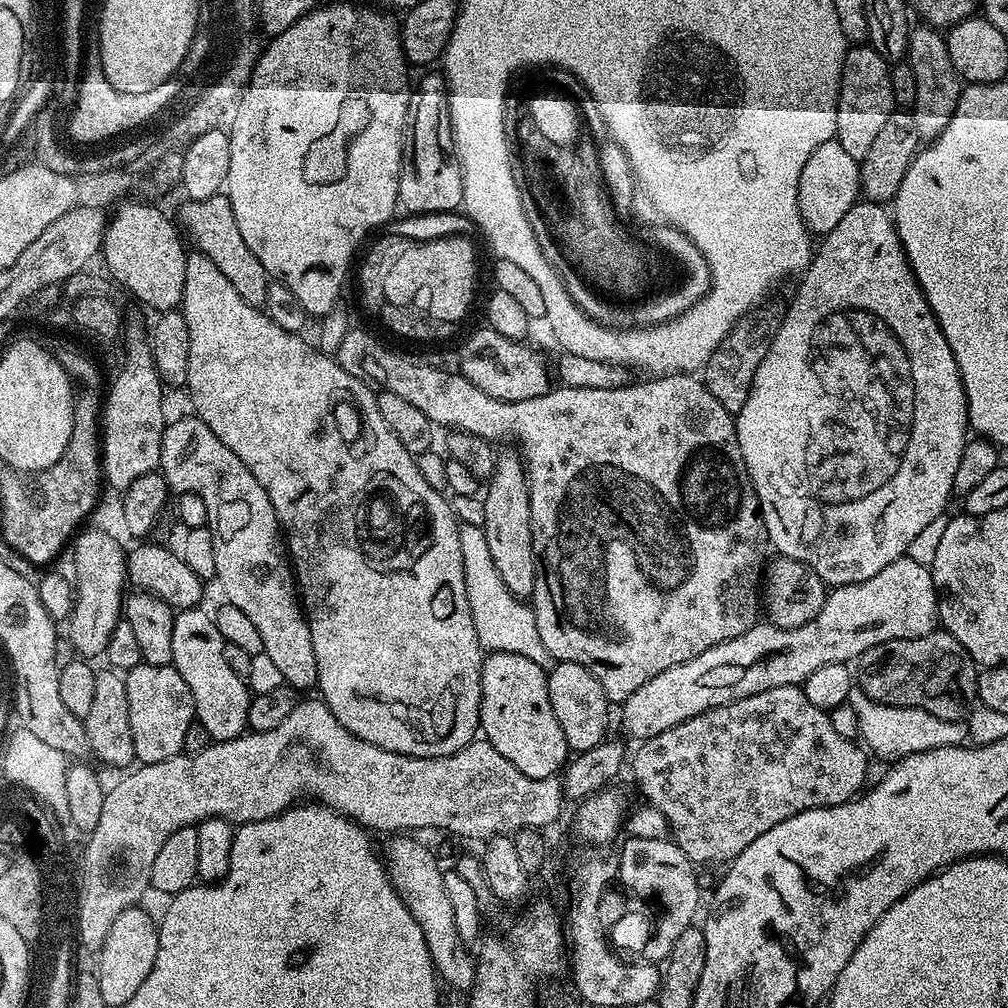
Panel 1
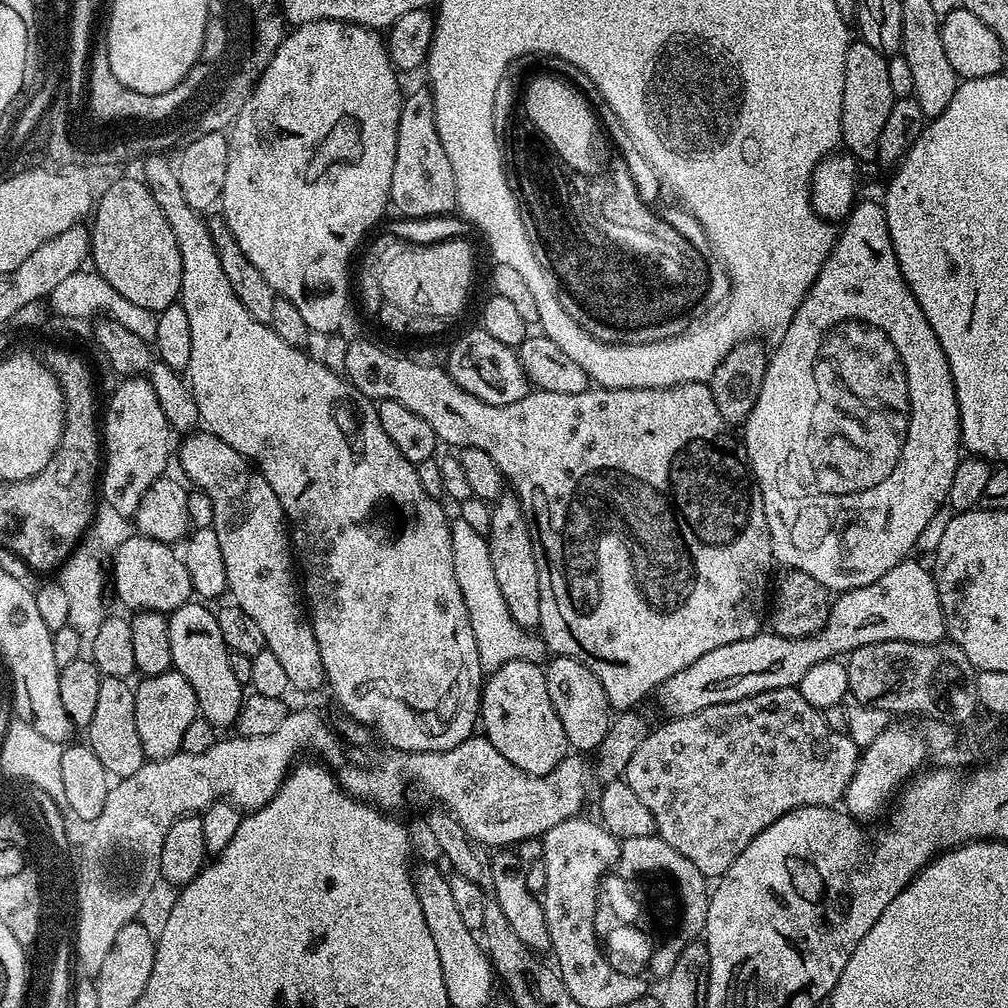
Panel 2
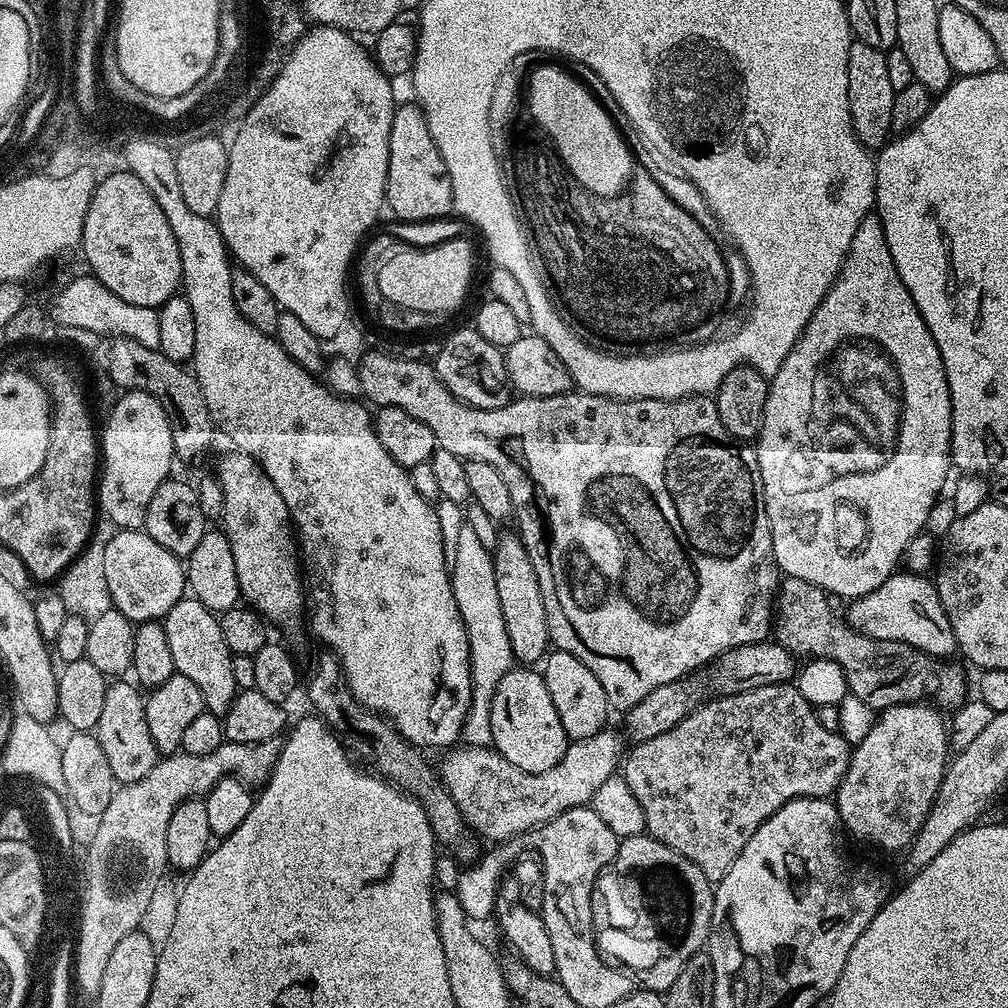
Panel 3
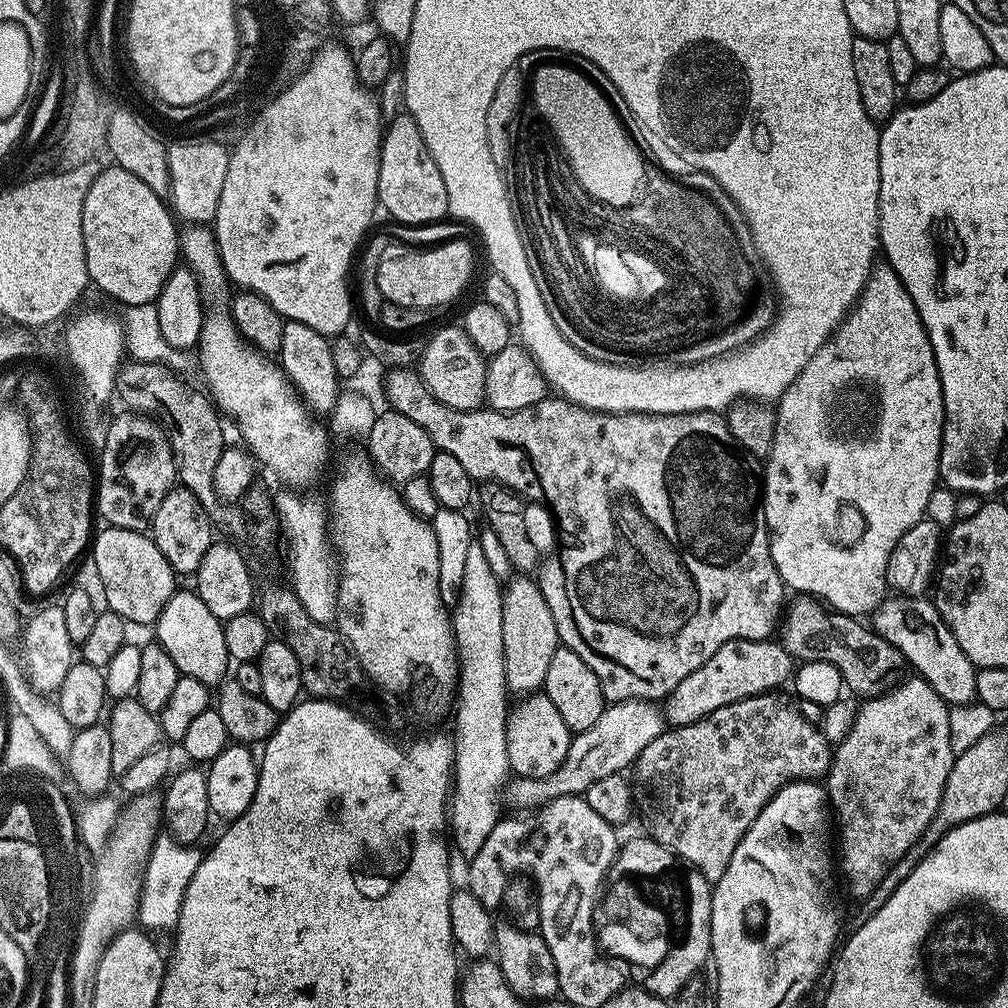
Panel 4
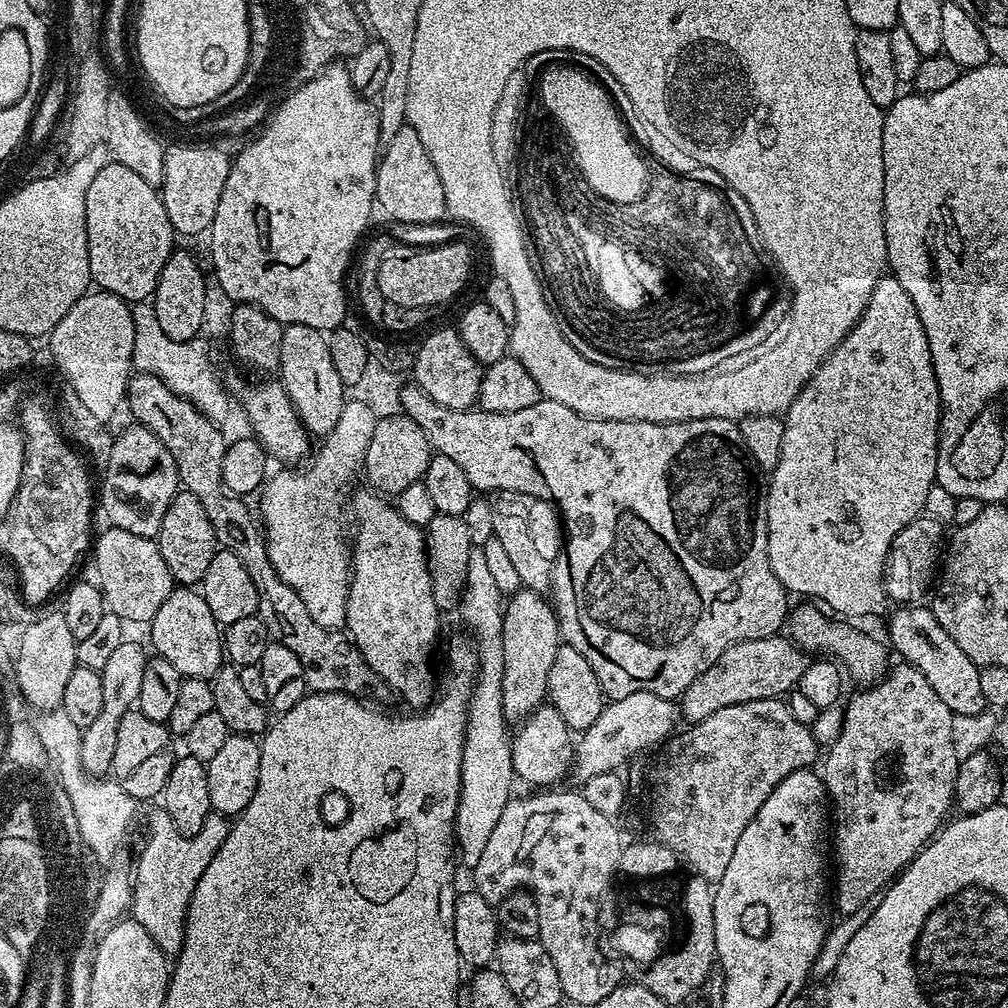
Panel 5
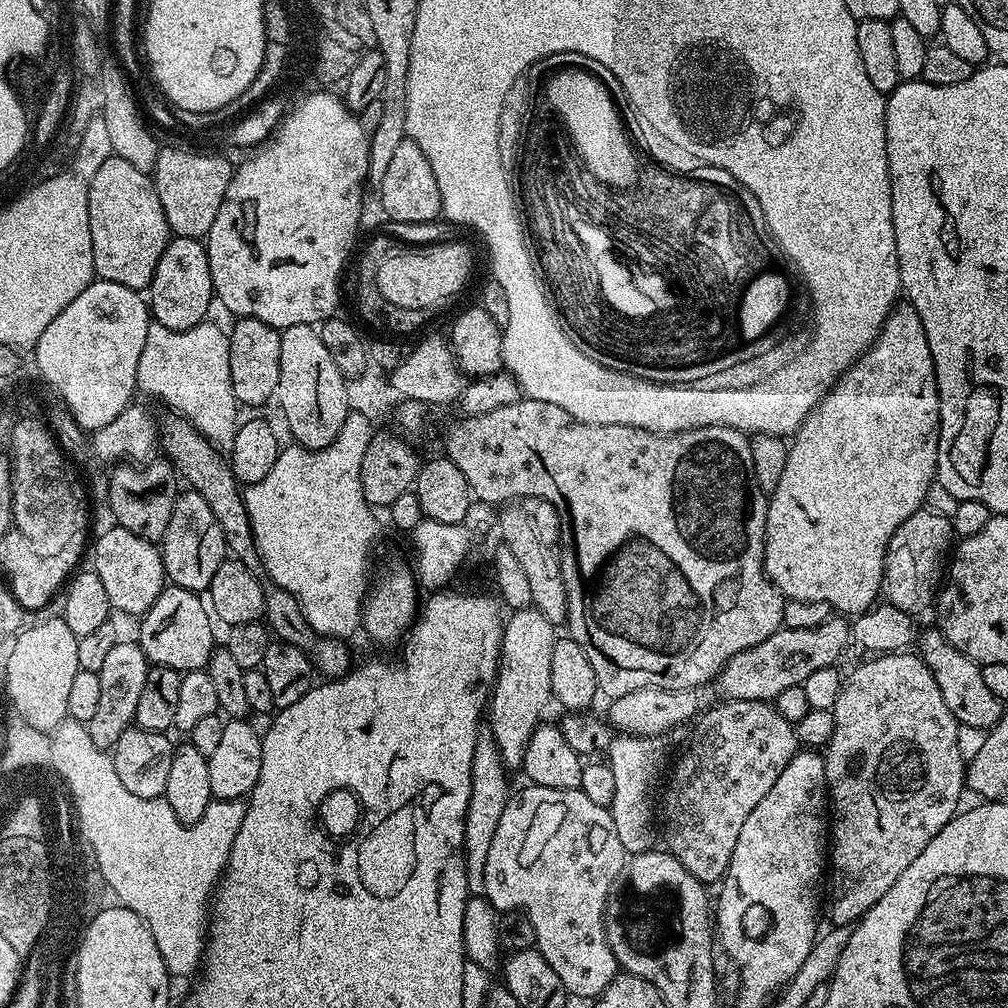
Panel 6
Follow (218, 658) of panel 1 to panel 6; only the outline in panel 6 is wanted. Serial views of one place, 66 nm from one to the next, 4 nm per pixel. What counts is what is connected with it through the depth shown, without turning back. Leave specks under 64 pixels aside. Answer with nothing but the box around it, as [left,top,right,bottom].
[138,586,214,674]

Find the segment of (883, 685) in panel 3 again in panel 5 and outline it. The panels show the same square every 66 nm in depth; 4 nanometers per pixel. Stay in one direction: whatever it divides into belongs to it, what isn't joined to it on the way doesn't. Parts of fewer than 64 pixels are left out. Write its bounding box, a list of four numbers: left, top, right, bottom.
[786,603,890,686]

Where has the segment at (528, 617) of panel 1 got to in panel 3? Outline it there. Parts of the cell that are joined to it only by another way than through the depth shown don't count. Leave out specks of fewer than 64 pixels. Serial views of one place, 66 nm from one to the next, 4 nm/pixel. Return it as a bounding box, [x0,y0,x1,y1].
[450,524,514,746]

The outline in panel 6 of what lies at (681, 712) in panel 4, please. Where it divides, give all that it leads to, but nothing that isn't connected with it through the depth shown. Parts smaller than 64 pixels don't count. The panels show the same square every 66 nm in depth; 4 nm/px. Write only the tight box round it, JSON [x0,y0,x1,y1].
[718,619,850,702]

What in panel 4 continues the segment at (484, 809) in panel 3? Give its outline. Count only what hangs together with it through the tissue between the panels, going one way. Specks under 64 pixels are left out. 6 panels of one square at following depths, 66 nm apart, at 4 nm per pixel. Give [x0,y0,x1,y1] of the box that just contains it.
[512,700,665,809]

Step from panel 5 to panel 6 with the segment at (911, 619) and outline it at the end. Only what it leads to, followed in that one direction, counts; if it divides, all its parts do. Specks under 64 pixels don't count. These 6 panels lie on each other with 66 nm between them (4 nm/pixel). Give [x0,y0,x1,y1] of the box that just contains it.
[918,630,1005,729]

